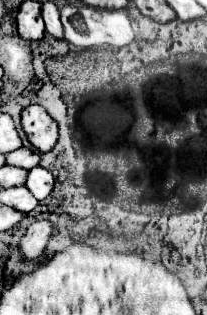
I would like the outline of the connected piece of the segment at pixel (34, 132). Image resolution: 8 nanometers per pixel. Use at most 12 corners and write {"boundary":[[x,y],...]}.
{"boundary":[[35,104],[23,108],[21,126],[37,152],[59,138],[53,118]]}

